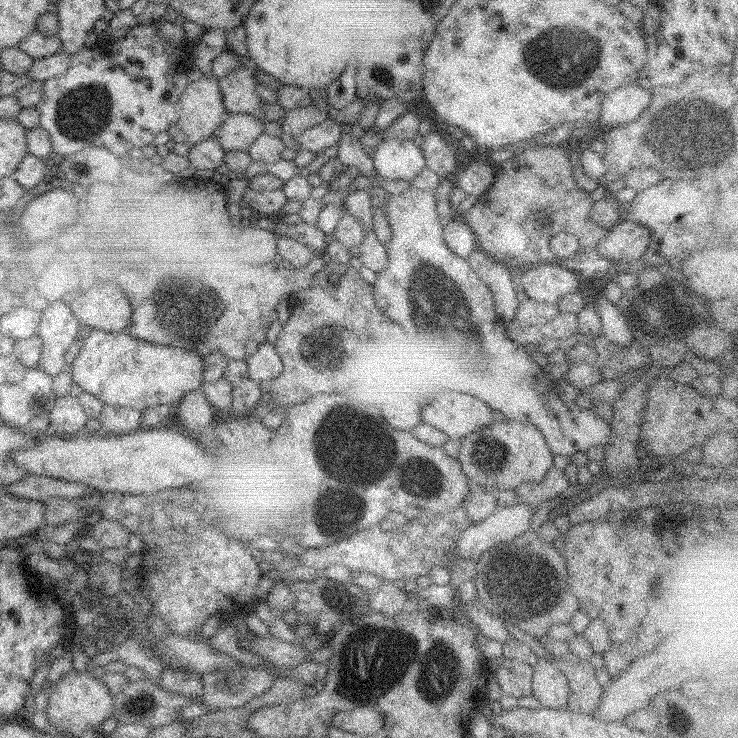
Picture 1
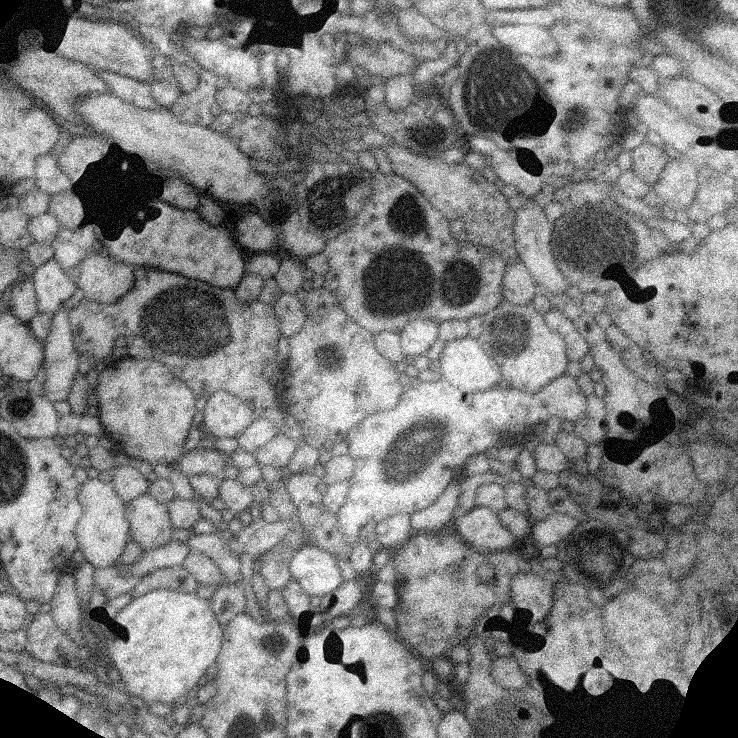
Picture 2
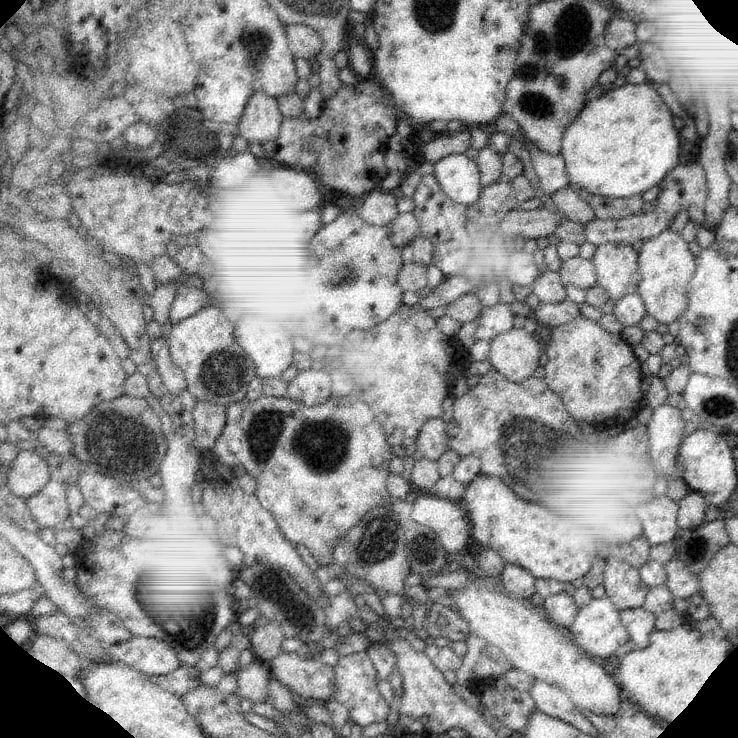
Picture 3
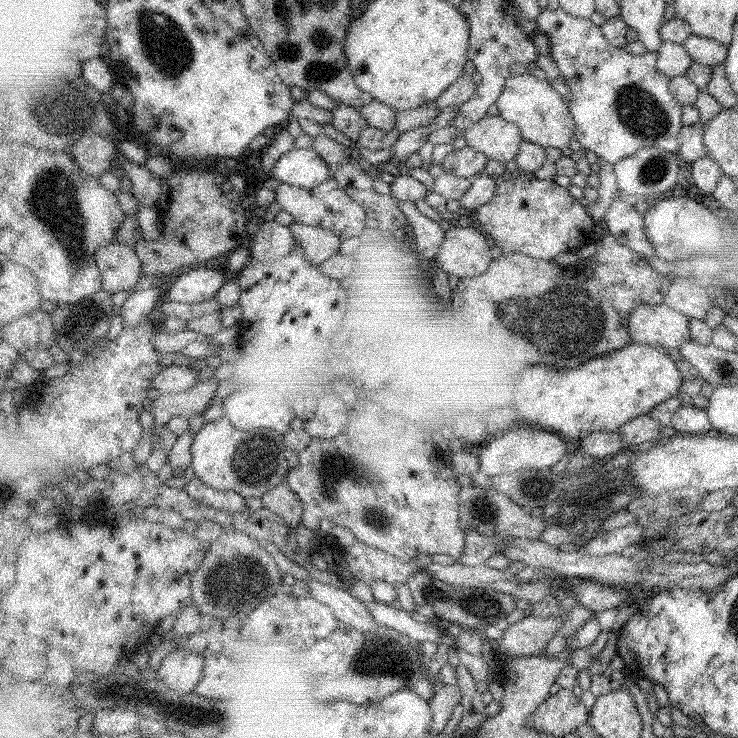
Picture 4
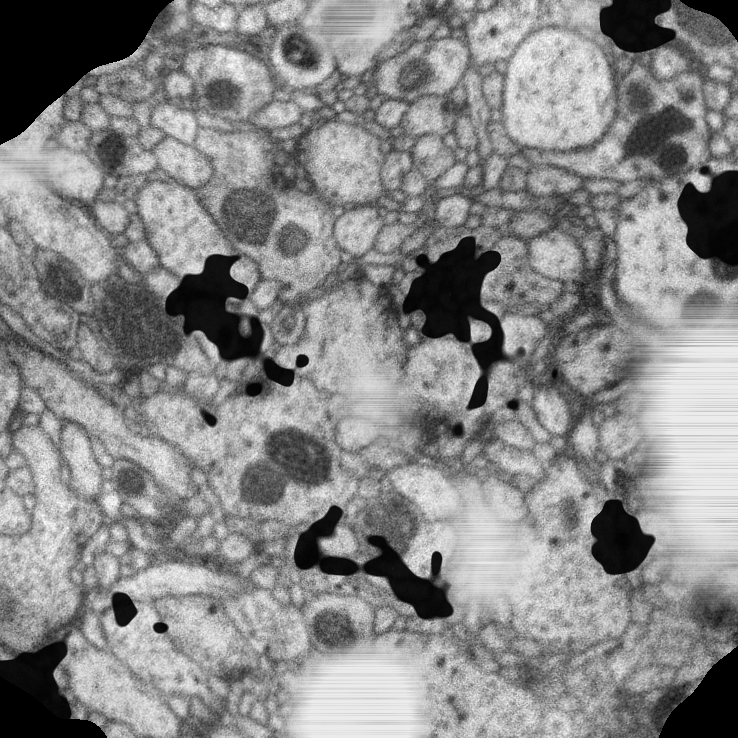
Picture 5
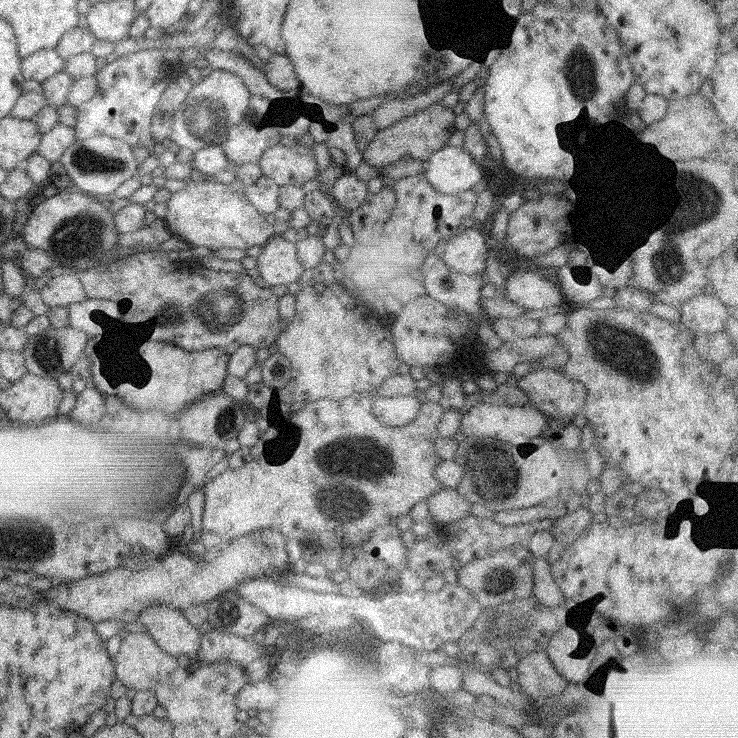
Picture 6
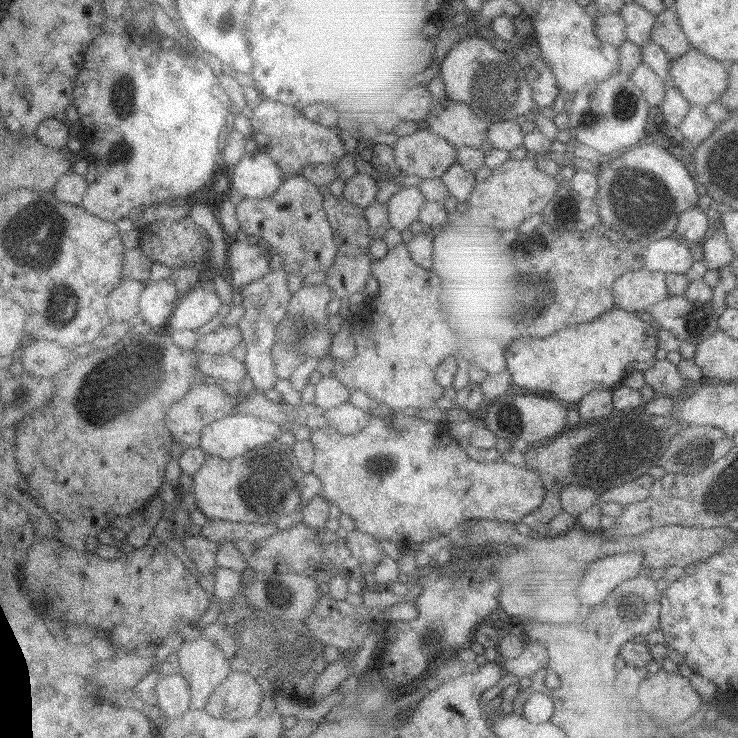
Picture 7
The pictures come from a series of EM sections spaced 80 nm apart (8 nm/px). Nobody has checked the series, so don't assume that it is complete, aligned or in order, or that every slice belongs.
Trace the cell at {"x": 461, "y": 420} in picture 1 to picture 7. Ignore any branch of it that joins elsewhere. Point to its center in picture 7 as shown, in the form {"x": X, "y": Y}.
{"x": 239, "y": 434}

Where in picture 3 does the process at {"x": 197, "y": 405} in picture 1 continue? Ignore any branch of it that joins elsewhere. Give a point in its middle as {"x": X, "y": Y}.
{"x": 450, "y": 522}

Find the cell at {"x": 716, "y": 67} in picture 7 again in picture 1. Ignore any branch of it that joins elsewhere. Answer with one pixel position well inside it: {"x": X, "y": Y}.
{"x": 2, "y": 145}

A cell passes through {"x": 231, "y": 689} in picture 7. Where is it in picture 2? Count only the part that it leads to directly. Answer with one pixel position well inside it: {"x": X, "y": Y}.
{"x": 648, "y": 160}

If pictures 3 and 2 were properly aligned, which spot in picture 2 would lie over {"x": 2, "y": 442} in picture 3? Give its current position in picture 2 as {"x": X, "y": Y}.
{"x": 712, "y": 218}

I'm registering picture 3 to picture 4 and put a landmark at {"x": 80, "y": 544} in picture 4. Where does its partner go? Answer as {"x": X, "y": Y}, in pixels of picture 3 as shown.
{"x": 42, "y": 299}

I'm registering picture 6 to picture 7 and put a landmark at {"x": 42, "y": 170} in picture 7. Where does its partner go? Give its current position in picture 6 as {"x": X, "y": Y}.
{"x": 673, "y": 142}

